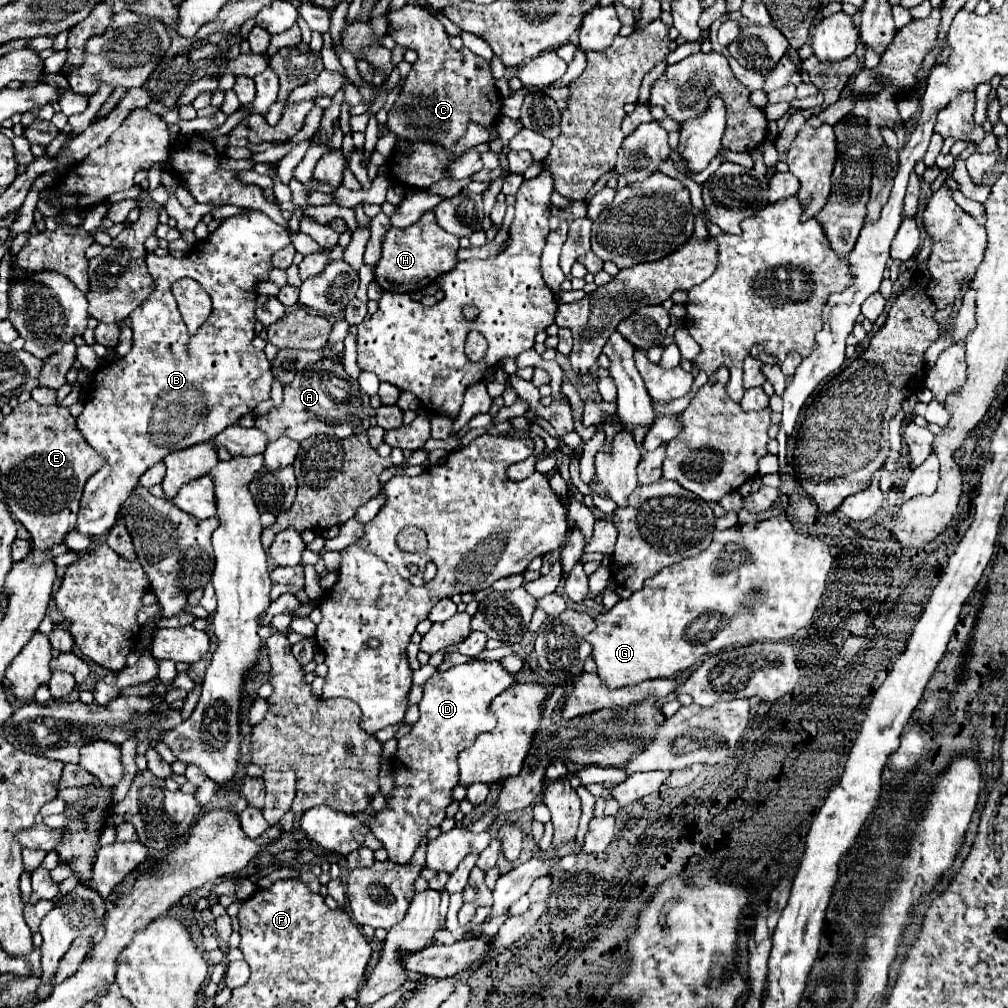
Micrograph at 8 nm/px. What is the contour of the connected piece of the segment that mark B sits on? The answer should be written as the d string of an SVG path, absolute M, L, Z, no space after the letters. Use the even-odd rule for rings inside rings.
M247 210L239 216L225 218L207 240L201 240L195 250L183 258L159 258L153 252L147 256L147 268L157 282L157 290L147 298L147 302L143 302L143 306L133 312L133 346L127 356L95 370L89 384L85 410L77 416L77 428L81 430L83 438L97 450L97 454L105 458L105 466L87 480L75 530L87 536L107 534L109 528L117 522L119 506L139 482L139 474L175 450L211 440L223 428L235 424L243 414L249 414L259 402L269 400L273 382L271 364L265 354L255 350L251 344L255 336L253 310L257 296L253 288L255 282L267 280L267 274L273 268L273 252L285 248L287 244L289 236L283 226L275 224L261 210ZM185 276L197 280L213 298L211 316L191 338L171 294L171 284Z

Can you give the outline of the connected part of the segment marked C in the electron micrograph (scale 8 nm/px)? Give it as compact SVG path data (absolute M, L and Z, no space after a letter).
M405 4L401 10L389 12L391 38L405 48L419 54L413 70L405 78L403 90L389 110L387 128L399 142L427 142L443 148L455 146L471 122L479 126L495 126L501 114L501 98L485 58L473 54L469 48L461 52L449 46L445 28L419 4Z

